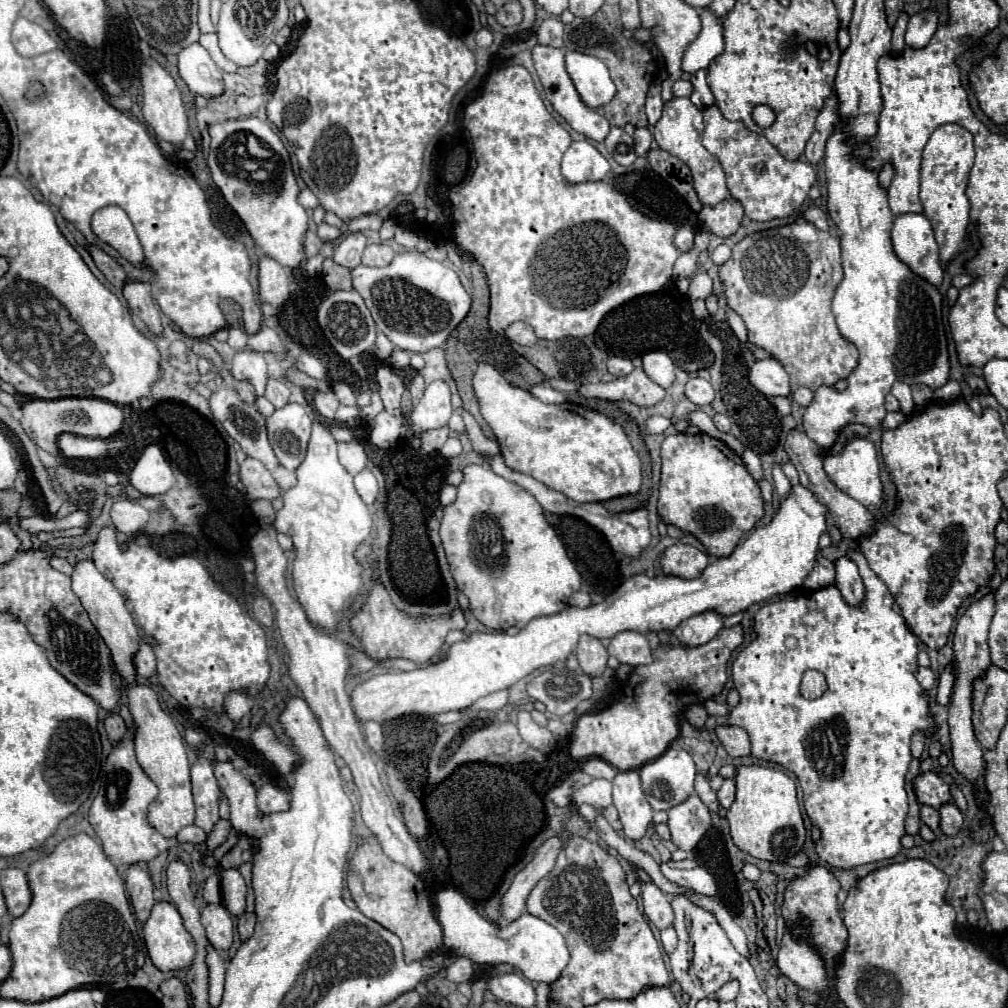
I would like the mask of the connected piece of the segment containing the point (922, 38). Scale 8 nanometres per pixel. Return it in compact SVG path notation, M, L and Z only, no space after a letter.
M928 11L928 13L916 13L908 19L908 29L906 29L906 45L920 49L924 47L932 35L938 29L938 13Z

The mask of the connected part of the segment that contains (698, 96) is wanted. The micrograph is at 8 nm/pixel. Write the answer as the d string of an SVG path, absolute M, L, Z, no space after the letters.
M698 71L692 75L693 92L690 96L692 102L700 109L714 105L714 97L710 91L710 85L706 81L706 71Z

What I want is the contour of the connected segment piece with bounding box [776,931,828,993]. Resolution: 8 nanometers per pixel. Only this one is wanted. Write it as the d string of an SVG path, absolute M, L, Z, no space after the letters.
M790 931L782 939L776 963L782 975L792 979L802 989L808 989L812 993L826 991L828 979L822 957L808 943L794 941Z

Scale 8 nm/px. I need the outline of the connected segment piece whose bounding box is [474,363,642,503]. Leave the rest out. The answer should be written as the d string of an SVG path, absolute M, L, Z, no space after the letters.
M480 363L474 391L484 421L492 427L506 465L530 475L576 503L608 501L632 495L642 485L642 461L620 423L574 403L546 405L520 387L512 387L492 365Z

